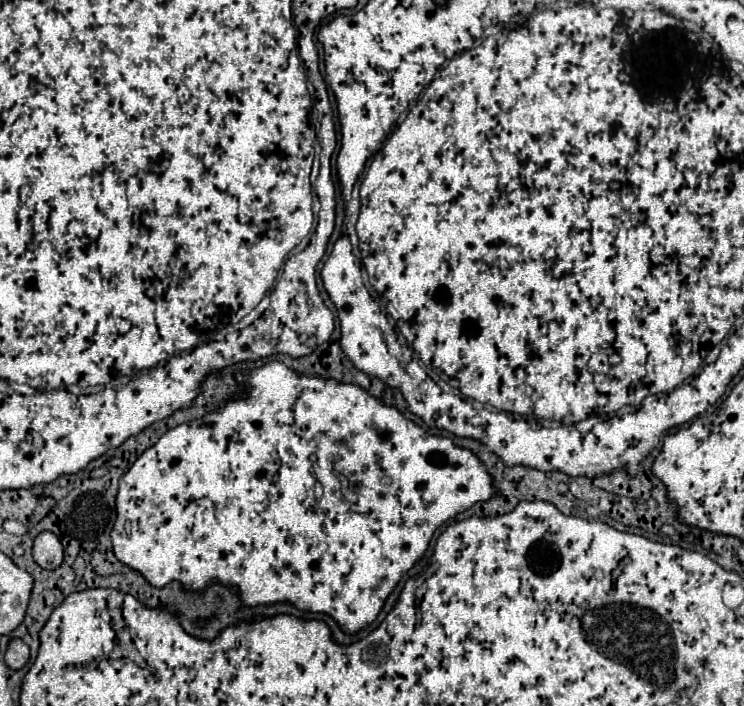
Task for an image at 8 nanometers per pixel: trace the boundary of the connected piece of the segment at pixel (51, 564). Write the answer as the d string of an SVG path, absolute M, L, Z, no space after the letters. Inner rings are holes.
M42 532L34 540L34 560L44 570L56 570L62 564L62 544L52 532Z

